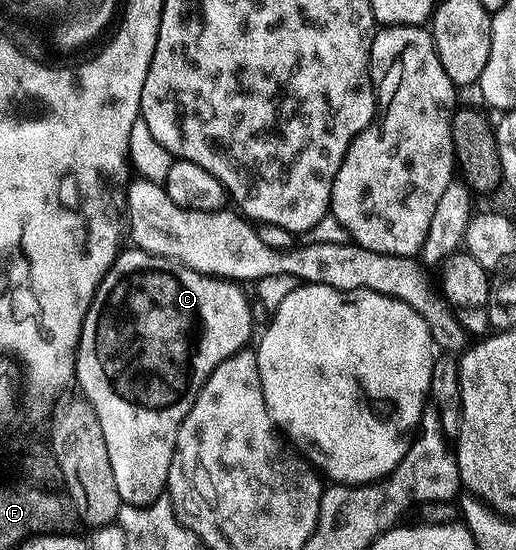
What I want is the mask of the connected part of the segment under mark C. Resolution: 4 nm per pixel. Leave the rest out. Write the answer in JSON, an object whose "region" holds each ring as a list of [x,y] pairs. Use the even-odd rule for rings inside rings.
{"region":[[[131,247],[130,252],[126,251],[119,251],[113,266],[107,270],[106,277],[98,283],[96,294],[88,306],[88,314],[82,323],[74,374],[77,387],[82,387],[81,395],[90,403],[92,410],[96,410],[96,418],[100,418],[100,430],[104,430],[104,442],[108,442],[108,462],[112,462],[112,474],[116,478],[116,490],[120,490],[122,503],[135,504],[136,507],[142,508],[153,500],[159,500],[167,491],[168,470],[172,466],[178,431],[184,418],[192,410],[204,382],[210,377],[212,370],[220,366],[222,360],[247,347],[246,339],[250,336],[250,304],[235,281],[206,276],[203,272],[184,266],[178,260],[169,260],[167,256],[142,252],[139,248]]]}

